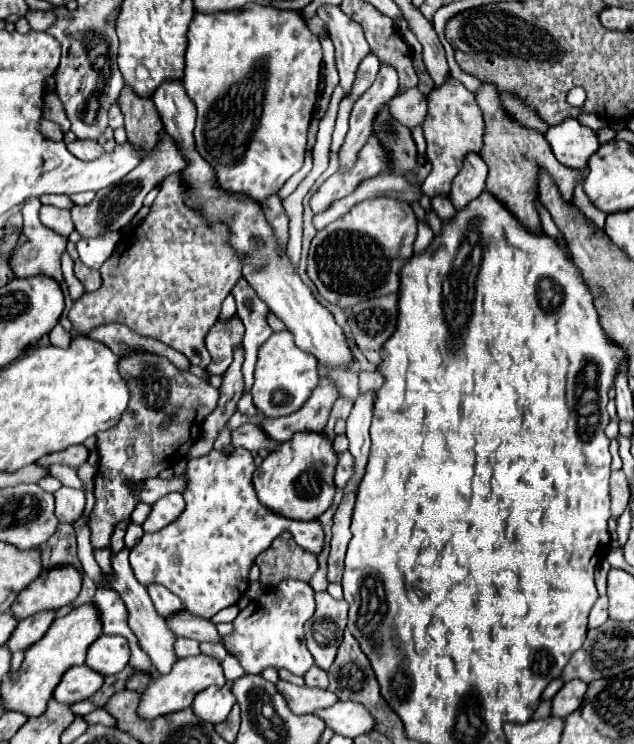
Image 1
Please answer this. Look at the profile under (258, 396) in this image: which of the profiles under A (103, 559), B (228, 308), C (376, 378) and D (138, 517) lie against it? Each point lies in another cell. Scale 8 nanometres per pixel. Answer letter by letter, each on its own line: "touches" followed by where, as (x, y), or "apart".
A: apart
B: apart
C: apart
D: apart

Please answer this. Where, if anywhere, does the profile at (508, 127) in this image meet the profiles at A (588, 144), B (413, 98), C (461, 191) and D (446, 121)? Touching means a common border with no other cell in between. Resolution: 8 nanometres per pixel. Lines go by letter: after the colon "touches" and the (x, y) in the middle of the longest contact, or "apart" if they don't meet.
A: touches (556, 157)
B: apart
C: touches (487, 172)
D: touches (483, 121)

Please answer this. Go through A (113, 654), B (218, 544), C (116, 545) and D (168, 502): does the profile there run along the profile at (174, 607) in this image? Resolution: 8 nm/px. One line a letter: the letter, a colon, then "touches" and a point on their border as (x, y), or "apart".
A: apart
B: touches (169, 591)
C: apart
D: apart

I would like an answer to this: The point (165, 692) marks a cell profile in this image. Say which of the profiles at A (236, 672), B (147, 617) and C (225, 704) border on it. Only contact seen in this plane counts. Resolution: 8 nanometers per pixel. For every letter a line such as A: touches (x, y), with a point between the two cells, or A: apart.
A: touches (223, 672)
B: touches (170, 669)
C: touches (205, 689)

